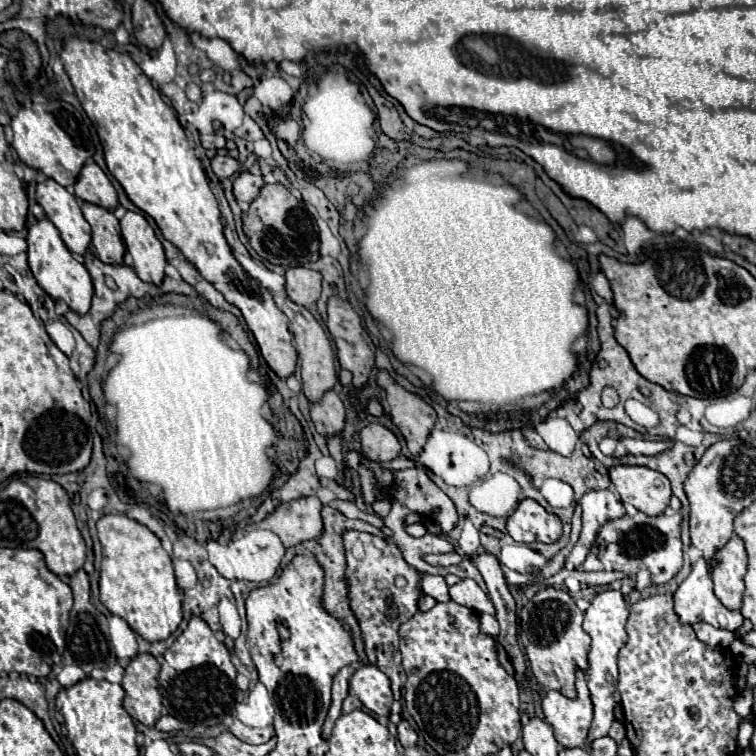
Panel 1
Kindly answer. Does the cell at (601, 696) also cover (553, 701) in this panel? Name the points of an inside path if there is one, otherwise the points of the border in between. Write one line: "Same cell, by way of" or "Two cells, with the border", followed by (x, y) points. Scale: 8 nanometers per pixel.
Two cells, with the border (583, 747), (584, 742), (587, 740), (588, 730), (591, 728), (591, 723), (593, 720), (593, 704), (591, 694), (587, 685), (585, 671)

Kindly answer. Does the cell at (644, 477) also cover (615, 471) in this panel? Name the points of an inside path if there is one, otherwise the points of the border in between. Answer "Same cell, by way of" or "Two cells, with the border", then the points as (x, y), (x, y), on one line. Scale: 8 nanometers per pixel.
Same cell, by way of (630, 475)

